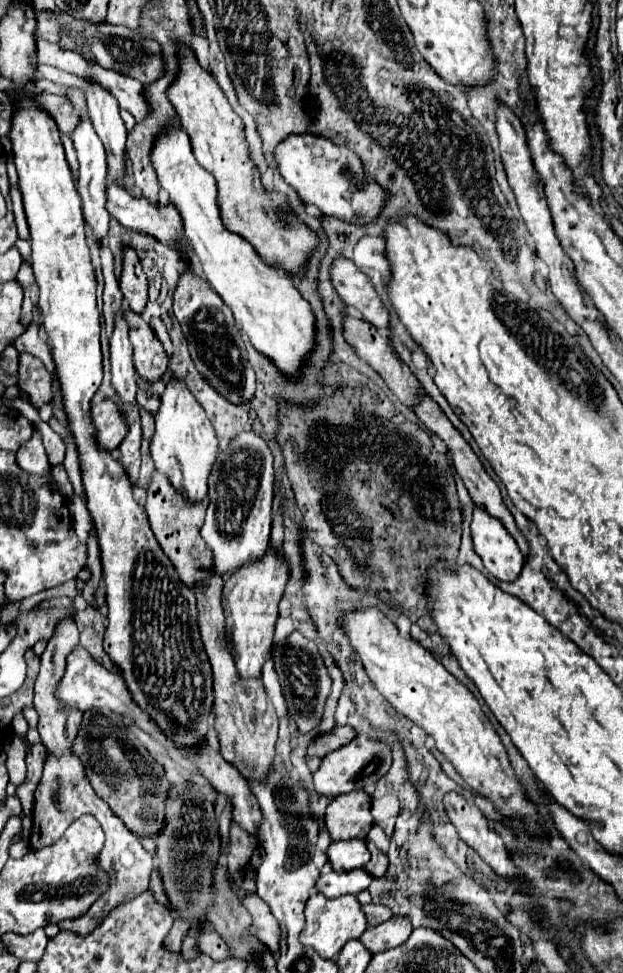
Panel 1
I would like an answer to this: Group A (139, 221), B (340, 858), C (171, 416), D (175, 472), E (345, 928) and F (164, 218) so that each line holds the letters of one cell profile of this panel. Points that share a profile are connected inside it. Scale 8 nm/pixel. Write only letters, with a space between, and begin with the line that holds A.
A F
B
C D
E

